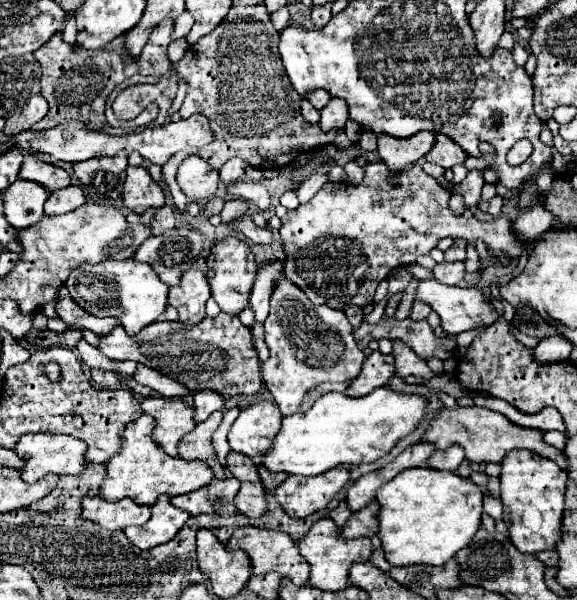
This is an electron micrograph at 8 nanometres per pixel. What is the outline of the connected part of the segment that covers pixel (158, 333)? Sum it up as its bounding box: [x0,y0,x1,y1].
[97,313,261,397]

